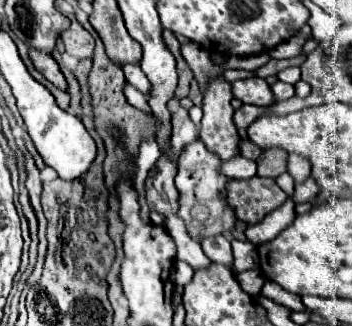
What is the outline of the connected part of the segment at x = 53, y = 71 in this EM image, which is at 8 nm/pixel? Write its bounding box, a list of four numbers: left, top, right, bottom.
[29,48,67,90]

